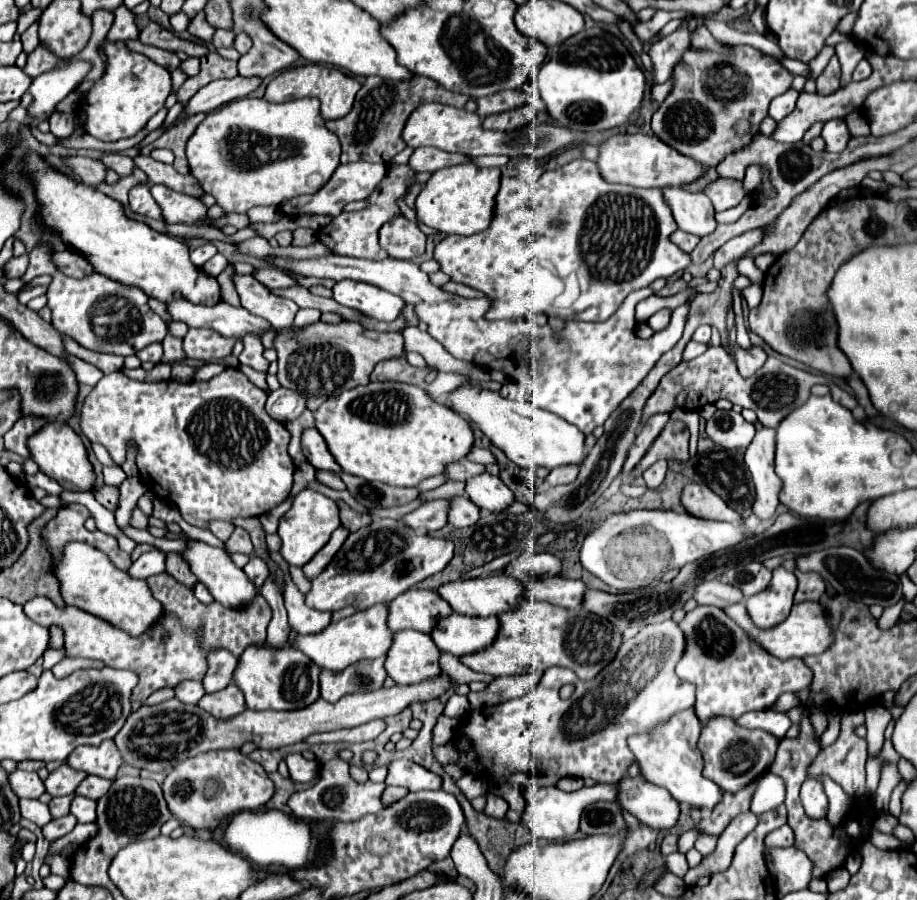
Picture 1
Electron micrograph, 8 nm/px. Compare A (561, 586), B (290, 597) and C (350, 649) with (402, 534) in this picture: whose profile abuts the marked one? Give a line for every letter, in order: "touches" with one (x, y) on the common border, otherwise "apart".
A: apart
B: touches (313, 607)
C: touches (371, 605)

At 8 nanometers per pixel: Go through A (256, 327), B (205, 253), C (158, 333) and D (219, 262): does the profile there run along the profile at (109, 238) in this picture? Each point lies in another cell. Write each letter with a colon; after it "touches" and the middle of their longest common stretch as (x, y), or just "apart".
A: touches (191, 302)
B: touches (192, 262)
C: touches (124, 284)
D: touches (207, 273)

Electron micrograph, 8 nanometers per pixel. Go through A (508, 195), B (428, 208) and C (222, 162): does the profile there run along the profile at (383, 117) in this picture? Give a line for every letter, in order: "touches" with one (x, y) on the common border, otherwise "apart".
A: apart
B: apart
C: touches (337, 138)

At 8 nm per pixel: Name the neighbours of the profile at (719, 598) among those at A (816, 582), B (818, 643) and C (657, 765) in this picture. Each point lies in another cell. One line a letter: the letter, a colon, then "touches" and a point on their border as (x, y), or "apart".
A: apart
B: touches (733, 602)
C: apart

